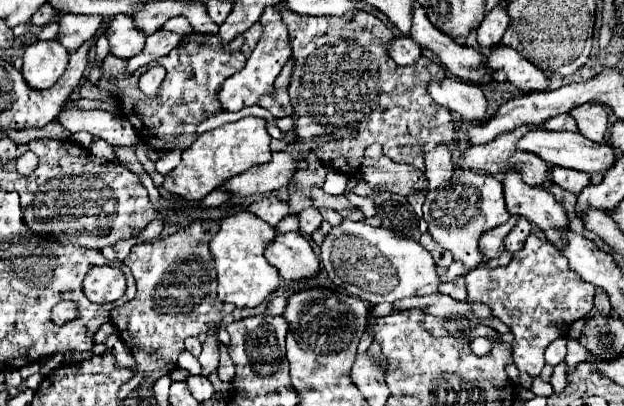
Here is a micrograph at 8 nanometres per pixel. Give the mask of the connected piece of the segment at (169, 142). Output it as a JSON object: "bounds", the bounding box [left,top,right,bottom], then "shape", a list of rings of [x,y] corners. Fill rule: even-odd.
{"bounds":[115,33,245,151],"shape":[[[189,33],[167,57],[157,61],[167,69],[167,77],[155,97],[145,95],[137,87],[137,81],[145,73],[145,67],[139,69],[135,75],[123,75],[123,73],[115,75],[121,113],[133,123],[133,127],[139,133],[139,139],[155,151],[189,147],[195,141],[197,125],[207,115],[221,111],[221,105],[217,101],[217,87],[227,79],[229,71],[233,75],[243,69],[245,65],[245,57],[241,53],[243,43],[244,37],[237,37],[225,49],[217,35]]]}

